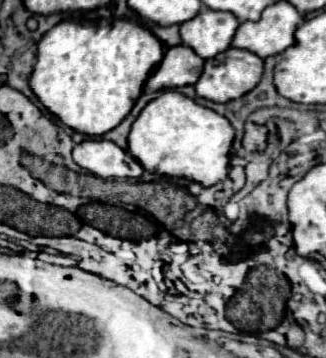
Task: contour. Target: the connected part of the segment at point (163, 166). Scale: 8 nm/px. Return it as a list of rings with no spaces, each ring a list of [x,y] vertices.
[[[166,90],[148,102],[134,120],[128,134],[128,150],[150,172],[180,176],[204,186],[214,186],[228,172],[232,138],[234,128],[224,116],[196,104],[178,90]]]

